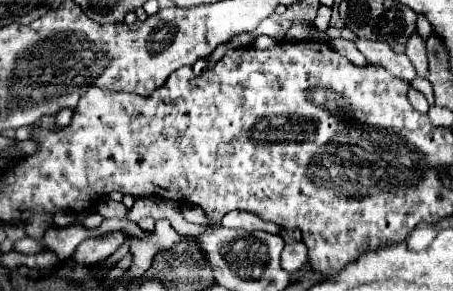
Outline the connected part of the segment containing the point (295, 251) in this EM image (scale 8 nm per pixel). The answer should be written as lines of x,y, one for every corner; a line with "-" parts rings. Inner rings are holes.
305,242
285,244
283,254
281,254
281,266
287,272
295,272
295,270
303,268
307,262
309,262
309,250
307,250

